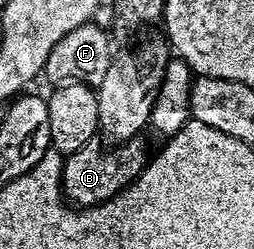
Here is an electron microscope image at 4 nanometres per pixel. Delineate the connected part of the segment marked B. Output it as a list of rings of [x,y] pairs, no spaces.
[[[135,138],[110,146],[107,152],[101,152],[95,146],[87,146],[69,153],[62,166],[62,194],[71,205],[93,208],[95,204],[103,204],[113,196],[123,192],[129,184],[146,169],[148,155],[141,139]]]

